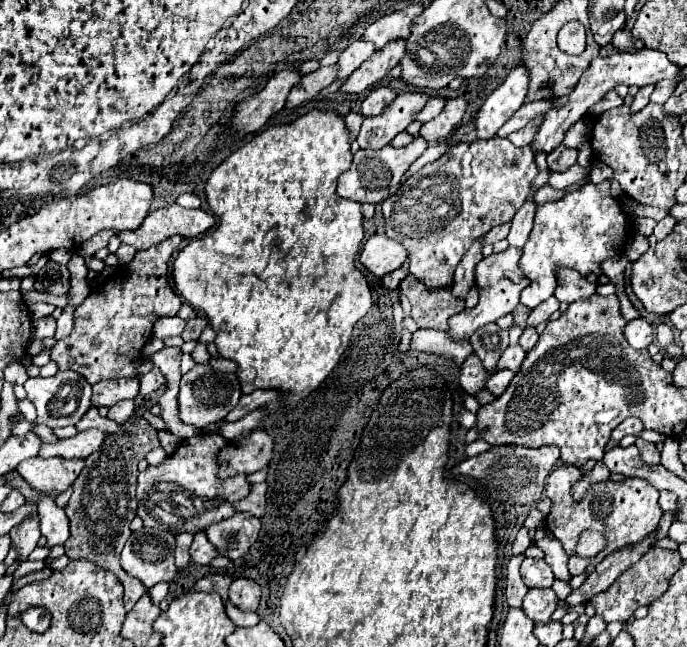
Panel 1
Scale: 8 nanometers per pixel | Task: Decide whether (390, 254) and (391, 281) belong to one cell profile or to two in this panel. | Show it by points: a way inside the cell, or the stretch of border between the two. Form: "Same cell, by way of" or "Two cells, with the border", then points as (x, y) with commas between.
Two cells, with the border (381, 281), (385, 275), (388, 275), (389, 273), (392, 273), (393, 271), (400, 269), (401, 265), (404, 265), (404, 262), (407, 261)

